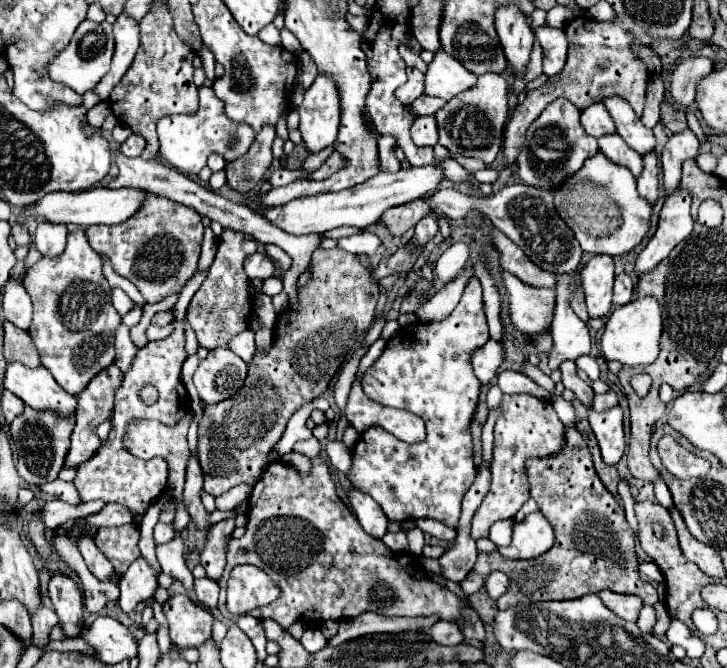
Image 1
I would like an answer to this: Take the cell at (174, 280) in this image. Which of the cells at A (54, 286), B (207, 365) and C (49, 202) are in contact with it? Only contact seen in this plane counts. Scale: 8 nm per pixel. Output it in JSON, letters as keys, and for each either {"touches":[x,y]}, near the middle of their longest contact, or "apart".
{"A":{"touches":[89,244]},"B":"apart","C":{"touches":[122,222]}}

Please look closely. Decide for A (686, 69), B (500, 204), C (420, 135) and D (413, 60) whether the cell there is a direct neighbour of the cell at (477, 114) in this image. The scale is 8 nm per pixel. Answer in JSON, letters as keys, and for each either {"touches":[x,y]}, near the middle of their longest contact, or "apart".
{"A":"apart","B":"apart","C":{"touches":[437,128]},"D":"apart"}

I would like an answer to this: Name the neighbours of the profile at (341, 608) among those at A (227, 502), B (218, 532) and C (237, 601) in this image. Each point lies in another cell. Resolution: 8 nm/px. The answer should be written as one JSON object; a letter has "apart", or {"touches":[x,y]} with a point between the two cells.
{"A":{"touches":[248,496]},"B":{"touches":[226,559]},"C":{"touches":[261,570]}}

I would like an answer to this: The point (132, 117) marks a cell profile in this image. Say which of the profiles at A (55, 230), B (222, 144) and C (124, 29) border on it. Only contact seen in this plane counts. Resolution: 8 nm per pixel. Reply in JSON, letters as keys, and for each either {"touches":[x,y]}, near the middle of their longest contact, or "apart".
{"A":"apart","B":{"touches":[175,114]},"C":{"touches":[131,63]}}

